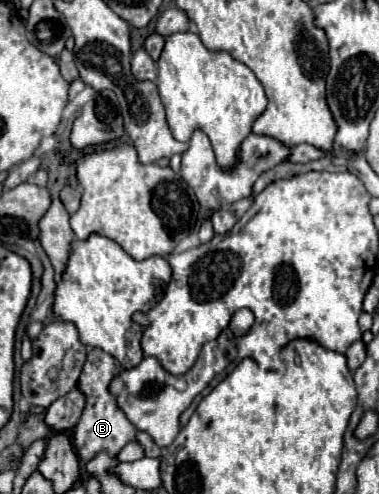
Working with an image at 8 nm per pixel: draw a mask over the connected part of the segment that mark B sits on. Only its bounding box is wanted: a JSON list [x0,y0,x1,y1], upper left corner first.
[73,349,135,459]

